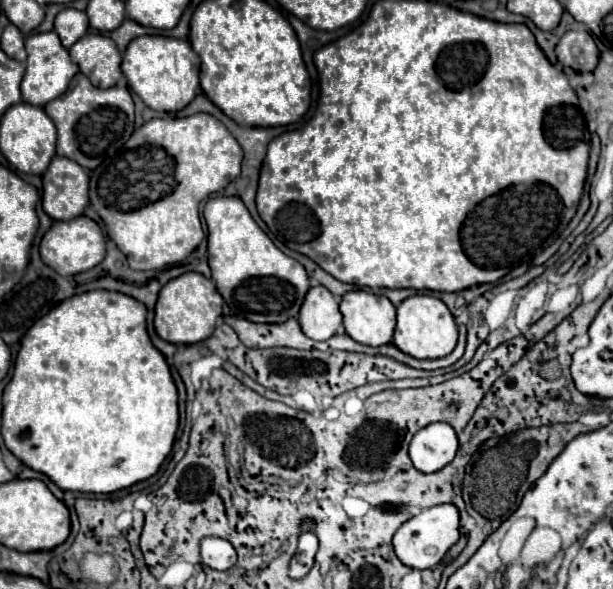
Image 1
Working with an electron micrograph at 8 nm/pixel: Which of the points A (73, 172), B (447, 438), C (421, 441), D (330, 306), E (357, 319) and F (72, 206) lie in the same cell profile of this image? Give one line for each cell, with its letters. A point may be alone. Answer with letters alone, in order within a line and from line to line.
A F
B C
D
E

